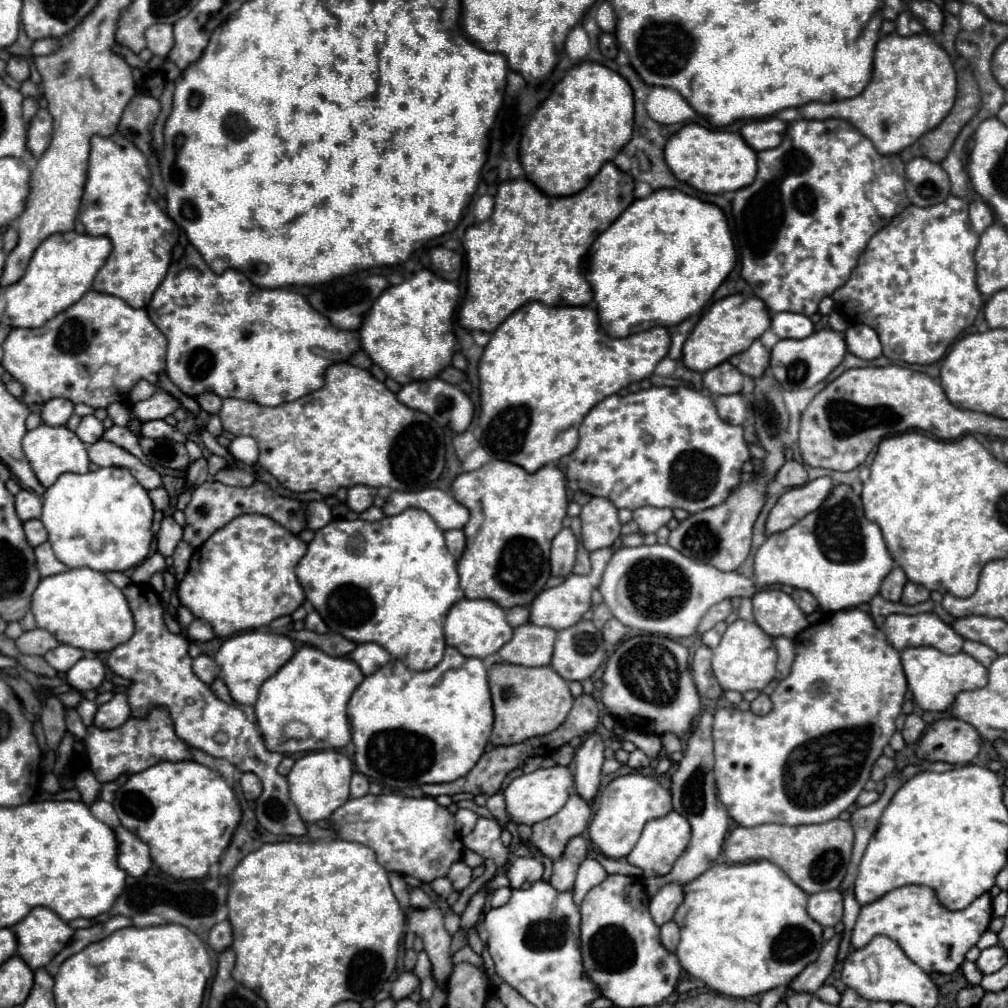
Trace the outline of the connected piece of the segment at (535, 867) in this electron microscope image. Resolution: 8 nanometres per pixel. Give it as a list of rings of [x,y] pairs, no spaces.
[[[516,858],[510,860],[510,868],[506,870],[506,876],[510,880],[510,888],[520,888],[524,882],[536,882],[542,878],[544,866],[536,858]]]

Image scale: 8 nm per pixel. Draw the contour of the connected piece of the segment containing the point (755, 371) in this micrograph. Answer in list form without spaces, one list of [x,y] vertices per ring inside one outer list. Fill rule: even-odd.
[[[756,340],[748,350],[740,352],[740,354],[734,354],[728,362],[732,366],[736,366],[742,374],[750,376],[750,378],[756,378],[756,376],[762,376],[766,366],[768,366],[768,356],[770,352],[762,346],[760,340]]]

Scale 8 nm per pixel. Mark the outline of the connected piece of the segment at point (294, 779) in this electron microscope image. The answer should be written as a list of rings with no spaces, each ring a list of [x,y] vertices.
[[[338,750],[308,752],[302,758],[298,758],[288,774],[288,784],[290,784],[290,800],[296,804],[300,818],[308,824],[328,820],[330,814],[350,798],[350,776],[352,762]]]

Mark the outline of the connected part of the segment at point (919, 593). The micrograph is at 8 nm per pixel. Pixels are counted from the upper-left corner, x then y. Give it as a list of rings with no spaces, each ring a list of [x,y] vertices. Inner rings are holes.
[[[908,582],[904,586],[904,594],[902,594],[902,604],[918,604],[918,602],[924,602],[930,598],[930,590],[926,590],[924,586],[920,584],[914,584],[914,582]]]

